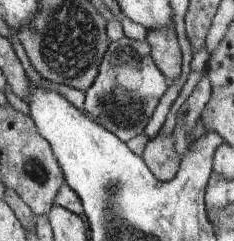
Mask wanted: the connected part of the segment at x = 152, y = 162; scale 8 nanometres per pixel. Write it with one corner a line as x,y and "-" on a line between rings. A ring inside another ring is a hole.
158,132
146,143
141,157
159,183
172,180
180,169
181,157
174,148
172,133
164,135

